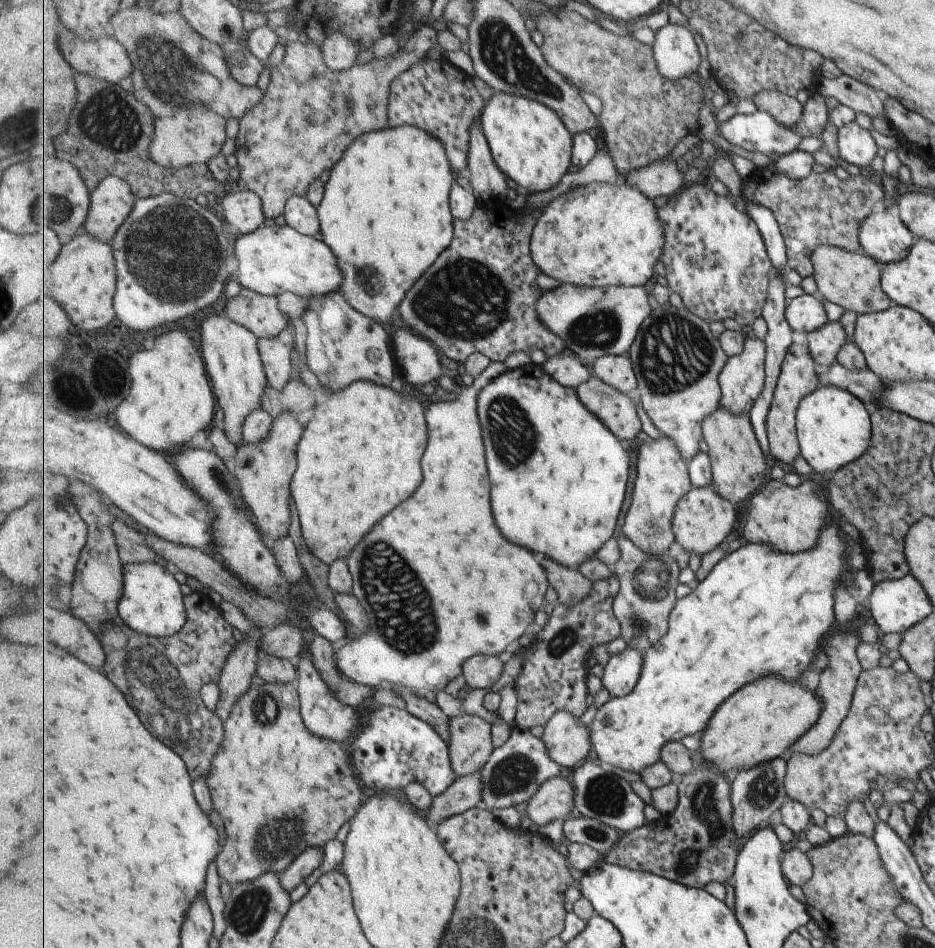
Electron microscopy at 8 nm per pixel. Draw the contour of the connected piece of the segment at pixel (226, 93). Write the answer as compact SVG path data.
M134 5L119 10L110 25L114 30L113 37L127 48L133 62L131 79L135 82L135 94L151 108L154 115L156 130L150 145L150 158L165 169L183 169L213 161L225 144L229 118L242 119L263 101L265 92L261 88L240 84L232 76L223 46L196 32L180 11L157 13L151 7Z

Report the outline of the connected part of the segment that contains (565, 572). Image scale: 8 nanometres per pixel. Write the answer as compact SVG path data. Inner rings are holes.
M545 558L550 585L557 593L557 602L565 605L577 605L589 596L594 583L578 569L561 565L551 558Z

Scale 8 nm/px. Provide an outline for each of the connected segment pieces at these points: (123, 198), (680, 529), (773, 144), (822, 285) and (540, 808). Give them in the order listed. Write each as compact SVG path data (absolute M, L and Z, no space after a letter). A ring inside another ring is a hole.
M110 177L93 192L93 205L83 231L111 243L129 219L139 198L129 182Z
M713 485L692 490L677 504L673 520L673 531L677 542L689 554L699 555L701 558L716 550L723 540L735 528L735 508L727 498L724 498Z
M757 109L753 114L736 114L728 122L720 124L720 132L729 143L750 152L759 152L767 157L778 154L779 157L797 151L801 147L801 134L793 127L783 125L766 111Z
M828 245L817 246L811 255L812 276L817 296L838 305L844 311L862 313L880 312L891 306L880 288L880 266L862 251L845 251Z
M556 777L546 781L525 811L528 826L538 829L558 819L569 818L575 803L574 794L569 780L565 778Z

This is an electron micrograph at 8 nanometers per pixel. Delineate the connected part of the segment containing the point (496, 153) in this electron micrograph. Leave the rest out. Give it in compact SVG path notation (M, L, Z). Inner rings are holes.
M495 92L482 110L480 124L495 163L517 183L518 196L512 205L518 211L525 210L527 194L555 188L569 173L575 136L550 106L520 95Z

